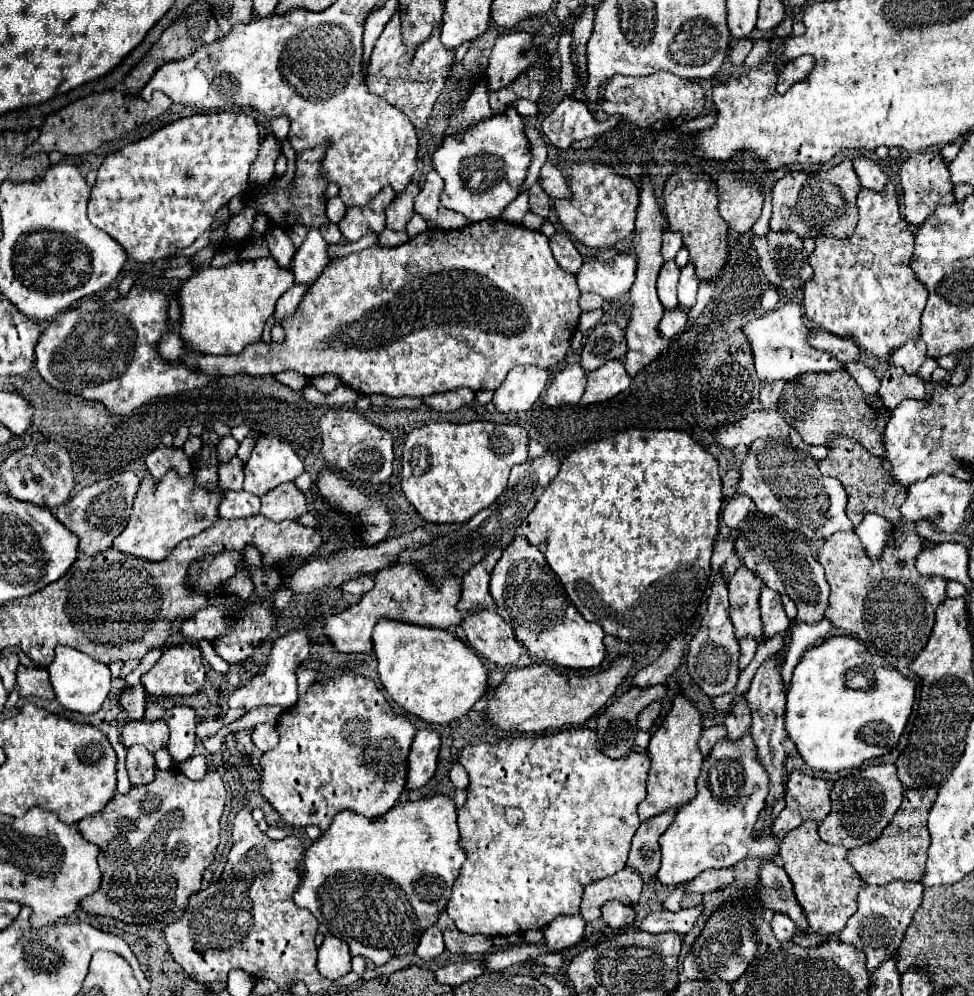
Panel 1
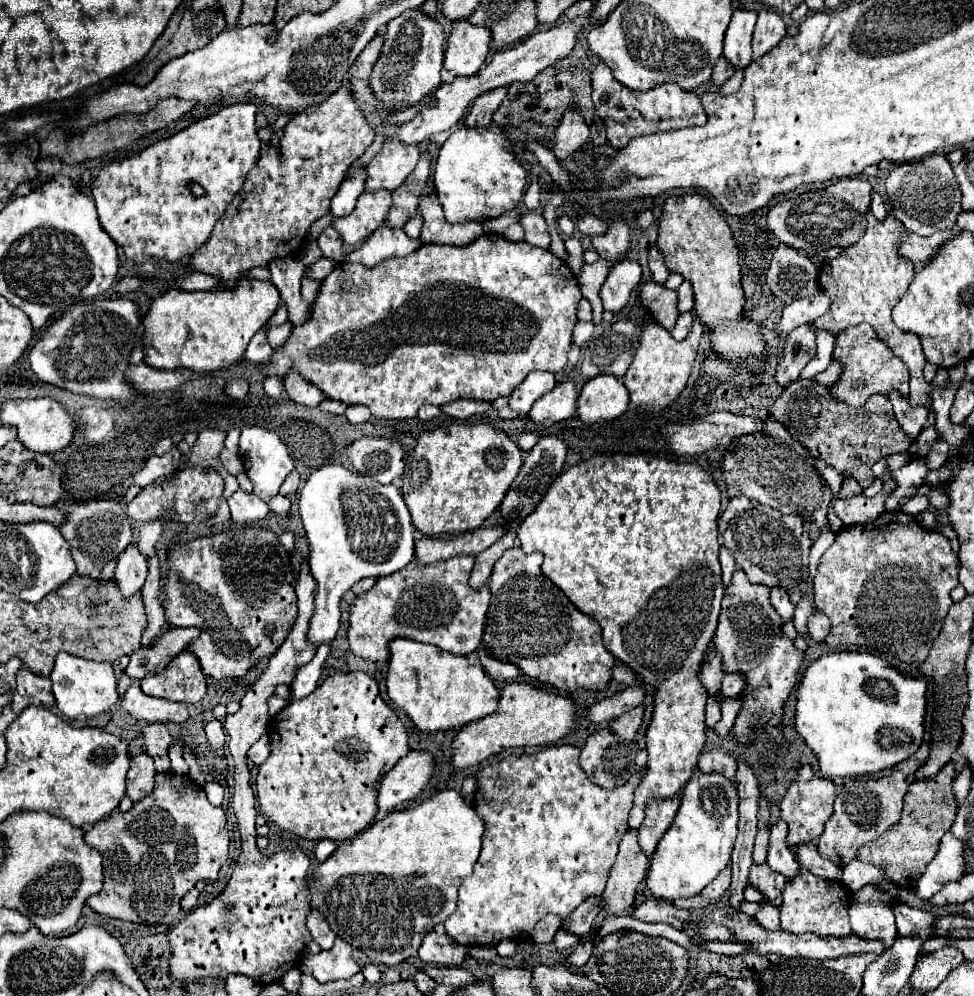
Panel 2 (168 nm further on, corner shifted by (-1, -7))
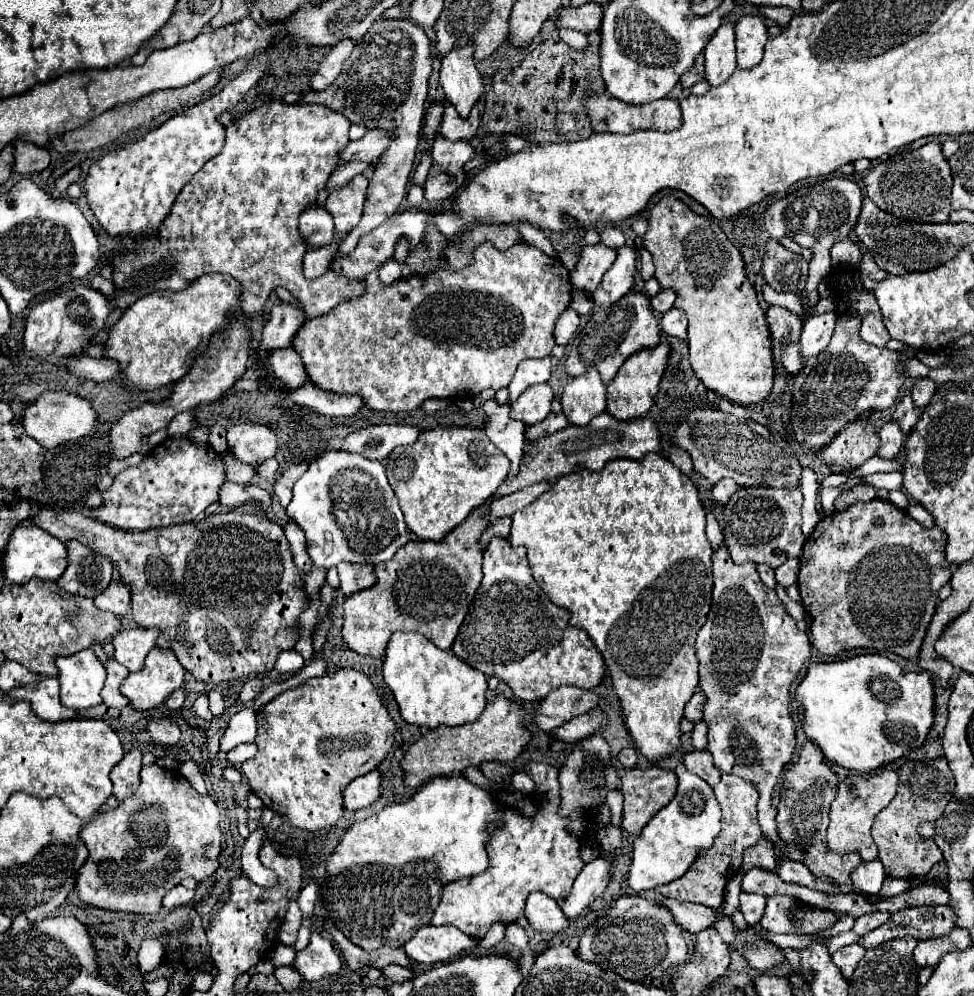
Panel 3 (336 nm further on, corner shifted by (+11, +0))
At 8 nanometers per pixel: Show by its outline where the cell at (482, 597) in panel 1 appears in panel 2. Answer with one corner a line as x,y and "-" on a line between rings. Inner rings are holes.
508,530
496,544
492,544
490,548
486,548
484,552
480,552
480,554
476,556
476,564
474,564
474,570
472,570
472,576
470,576
470,586
472,586
472,588
480,588
482,584
488,582
494,562
496,562
508,548
514,546
514,540
516,540
516,530

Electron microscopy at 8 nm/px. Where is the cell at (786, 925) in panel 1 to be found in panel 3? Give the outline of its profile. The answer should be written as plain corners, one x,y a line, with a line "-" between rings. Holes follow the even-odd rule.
740,893
740,911
742,911
742,915
750,927
760,923
762,913
764,913
764,905
766,905
766,897

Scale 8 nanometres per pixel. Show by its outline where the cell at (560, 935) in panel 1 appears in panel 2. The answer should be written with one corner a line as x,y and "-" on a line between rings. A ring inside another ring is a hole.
590,896
570,916
564,918
562,928
566,928
572,934
586,936
592,932
594,918
600,914
600,910
602,910
602,896

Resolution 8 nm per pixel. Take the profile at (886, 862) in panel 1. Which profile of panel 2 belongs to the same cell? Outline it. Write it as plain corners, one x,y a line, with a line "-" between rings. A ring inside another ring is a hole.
948,762
946,768
942,768
938,774
932,776
932,782
912,782
908,786
906,798
904,798
904,812
892,828
888,828
878,840
870,840
870,844
864,844
858,852
858,858
868,864
876,864
884,868
886,876
896,884
910,892
914,892
914,884
926,870
926,864
934,858
934,852
938,852
940,838
946,834
950,824
954,822
954,816
958,812
958,804
950,800
950,784
954,782
954,764

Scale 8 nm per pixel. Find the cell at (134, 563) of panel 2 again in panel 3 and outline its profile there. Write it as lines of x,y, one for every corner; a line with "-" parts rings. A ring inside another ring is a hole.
112,579
108,587
94,599
98,609
112,611
116,615
126,615
130,611
130,601
132,601
132,589
120,579

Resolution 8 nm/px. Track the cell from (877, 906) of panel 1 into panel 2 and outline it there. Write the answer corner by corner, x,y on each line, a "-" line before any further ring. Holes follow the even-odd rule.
866,886
854,896
854,904
850,906
850,926
852,932
860,938
880,940
890,948
896,940
896,922
892,912
892,896
882,894
874,886

